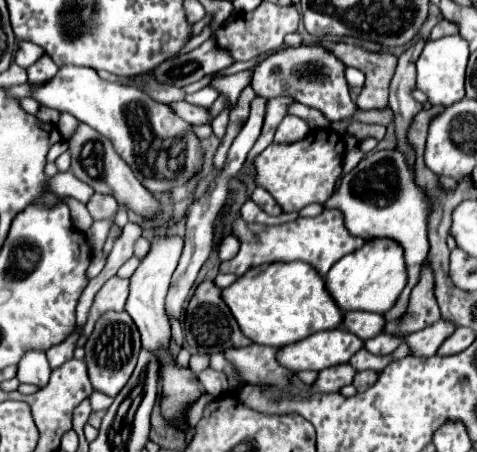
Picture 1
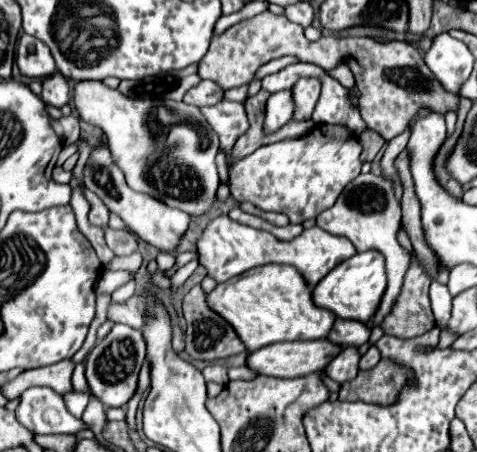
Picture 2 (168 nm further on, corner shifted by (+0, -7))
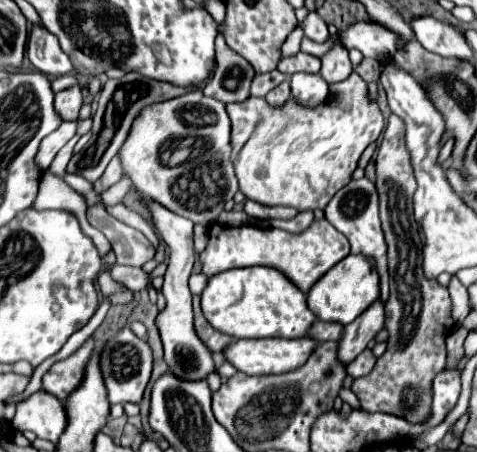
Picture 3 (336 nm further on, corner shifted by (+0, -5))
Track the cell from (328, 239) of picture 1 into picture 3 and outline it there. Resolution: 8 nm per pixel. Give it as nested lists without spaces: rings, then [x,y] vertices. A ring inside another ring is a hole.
[[[326,219],[312,221],[312,225],[302,233],[288,233],[274,227],[258,227],[258,225],[242,225],[242,227],[210,227],[210,239],[206,249],[200,253],[202,273],[212,277],[220,271],[228,271],[232,267],[252,267],[266,265],[282,271],[302,293],[308,293],[310,287],[338,261],[342,261],[350,253],[348,239],[336,231]]]

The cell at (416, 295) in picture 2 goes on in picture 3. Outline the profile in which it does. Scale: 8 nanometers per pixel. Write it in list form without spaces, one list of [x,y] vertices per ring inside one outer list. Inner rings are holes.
[[[394,113],[388,119],[382,145],[376,157],[376,189],[380,197],[380,219],[382,231],[388,245],[388,269],[390,269],[390,297],[386,305],[386,329],[390,333],[388,347],[382,357],[378,357],[370,375],[354,379],[352,391],[360,399],[362,409],[368,413],[390,413],[402,417],[404,421],[416,425],[426,423],[432,409],[432,379],[446,367],[446,337],[454,327],[452,319],[452,301],[448,295],[448,287],[440,285],[436,279],[428,281],[422,273],[422,243],[418,235],[418,225],[412,213],[412,195],[416,191],[414,169],[410,163],[410,153],[404,141],[404,121]]]

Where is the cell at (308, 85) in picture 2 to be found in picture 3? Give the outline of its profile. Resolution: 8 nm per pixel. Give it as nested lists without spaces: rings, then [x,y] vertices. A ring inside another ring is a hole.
[[[334,43],[332,49],[322,57],[320,75],[328,77],[328,83],[344,81],[352,73],[352,61],[348,57],[348,49],[340,43]]]

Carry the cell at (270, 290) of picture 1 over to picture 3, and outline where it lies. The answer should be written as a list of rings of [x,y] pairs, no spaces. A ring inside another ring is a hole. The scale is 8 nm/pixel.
[[[240,267],[210,277],[202,291],[202,313],[214,329],[236,339],[304,337],[314,321],[312,311],[306,307],[306,295],[272,267]]]

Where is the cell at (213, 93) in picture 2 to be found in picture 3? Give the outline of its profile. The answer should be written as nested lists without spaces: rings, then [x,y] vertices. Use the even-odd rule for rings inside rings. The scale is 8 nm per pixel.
[[[218,37],[216,71],[210,83],[204,87],[204,93],[224,103],[244,101],[250,97],[250,85],[254,77],[254,67],[248,61],[244,61],[244,57],[238,55],[234,49],[230,49],[222,37]]]

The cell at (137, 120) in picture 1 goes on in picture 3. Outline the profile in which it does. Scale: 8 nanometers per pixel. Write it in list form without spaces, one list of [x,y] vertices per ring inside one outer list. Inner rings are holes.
[[[188,91],[182,97],[144,109],[144,113],[136,117],[130,135],[120,149],[120,159],[124,173],[144,197],[160,203],[172,213],[210,227],[224,211],[224,203],[238,191],[230,151],[230,119],[226,105],[218,99],[206,97],[202,91]],[[176,149],[180,151],[180,161],[172,157]]]

